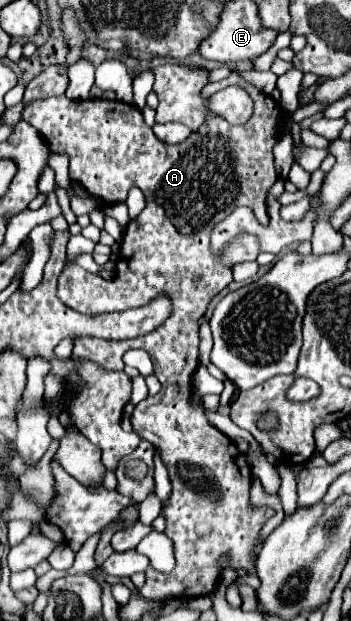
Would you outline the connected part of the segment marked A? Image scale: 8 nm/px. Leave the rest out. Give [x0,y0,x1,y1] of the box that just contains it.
[23,88,283,598]

